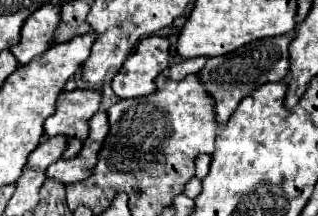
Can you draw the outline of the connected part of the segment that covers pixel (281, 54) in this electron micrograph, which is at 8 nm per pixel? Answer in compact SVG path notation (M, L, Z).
M293 32L283 34L283 36L271 36L263 40L255 40L251 44L245 44L243 48L227 54L227 56L217 56L209 58L207 66L199 72L203 86L207 92L215 98L215 118L219 124L225 124L229 116L235 112L237 104L253 92L257 86L267 84L267 82L277 82L287 76L289 70L289 44L293 42Z

